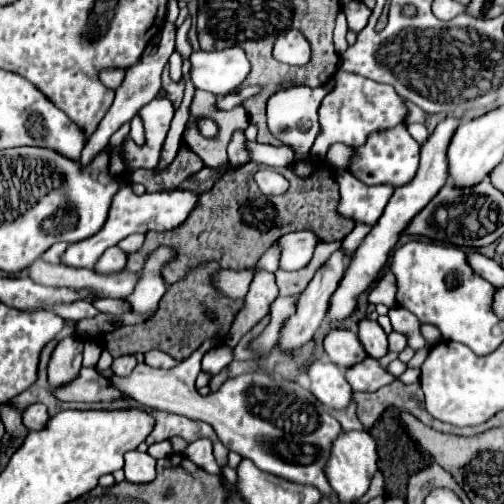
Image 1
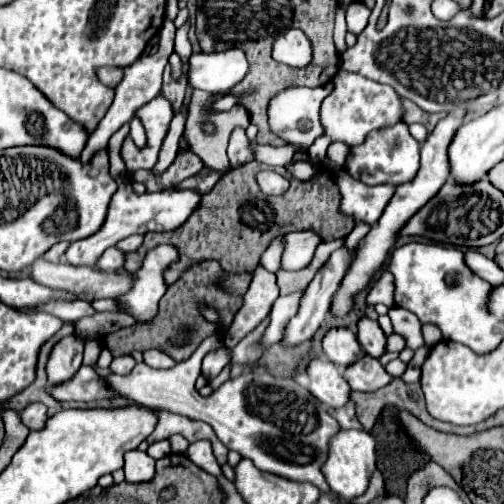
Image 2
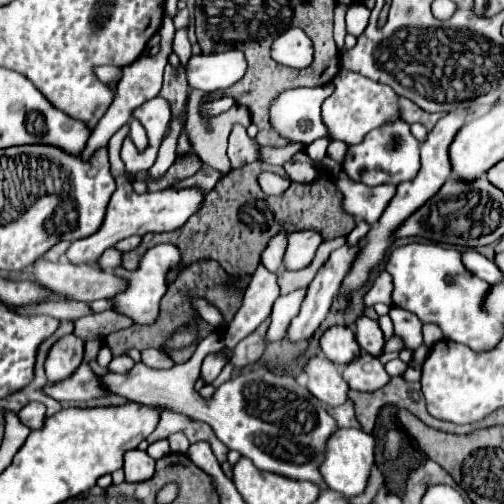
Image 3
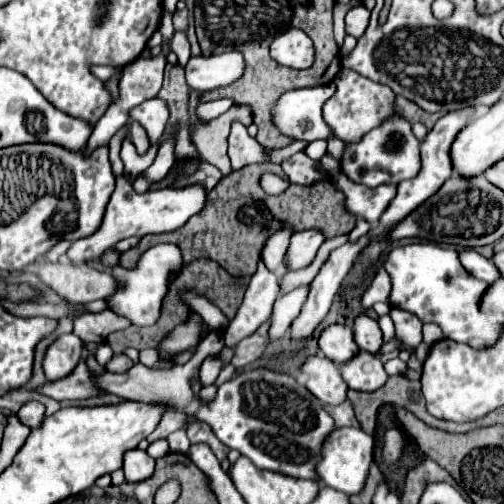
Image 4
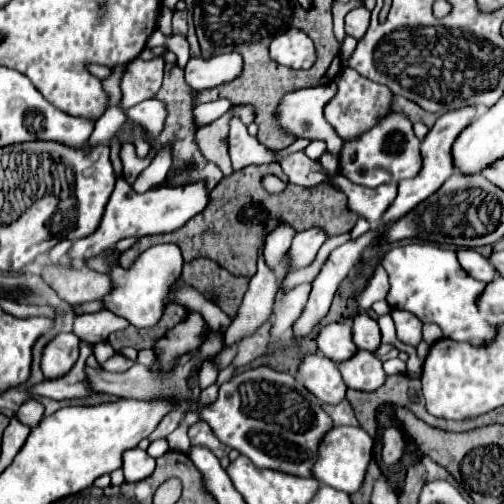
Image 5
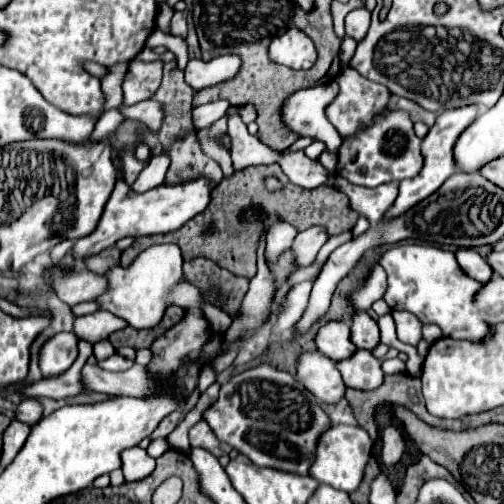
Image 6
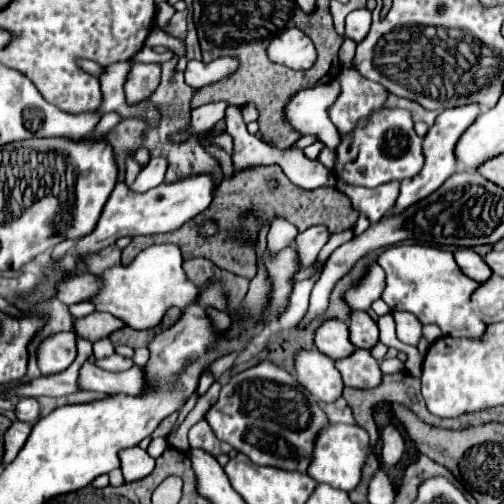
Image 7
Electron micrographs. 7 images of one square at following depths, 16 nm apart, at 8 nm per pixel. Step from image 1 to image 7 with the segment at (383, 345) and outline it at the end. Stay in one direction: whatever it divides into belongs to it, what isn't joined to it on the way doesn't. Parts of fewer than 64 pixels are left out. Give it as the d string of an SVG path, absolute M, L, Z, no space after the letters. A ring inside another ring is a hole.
M352 310L350 314L350 340L354 346L366 350L370 350L378 342L378 326L362 310Z

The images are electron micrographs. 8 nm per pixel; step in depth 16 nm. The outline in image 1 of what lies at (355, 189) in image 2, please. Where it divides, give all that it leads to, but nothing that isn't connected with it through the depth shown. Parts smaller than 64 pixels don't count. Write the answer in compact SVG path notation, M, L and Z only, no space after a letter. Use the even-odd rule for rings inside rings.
M336 172L336 182L340 186L340 206L338 212L356 222L364 222L374 226L382 216L390 196L394 194L394 186L368 186L348 172Z

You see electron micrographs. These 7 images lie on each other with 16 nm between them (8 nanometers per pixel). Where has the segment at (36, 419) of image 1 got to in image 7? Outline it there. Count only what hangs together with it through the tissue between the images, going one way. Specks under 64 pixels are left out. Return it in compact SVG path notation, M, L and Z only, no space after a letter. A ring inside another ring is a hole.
M22 398L16 404L16 418L22 422L36 422L40 416L40 406L36 402L36 398Z

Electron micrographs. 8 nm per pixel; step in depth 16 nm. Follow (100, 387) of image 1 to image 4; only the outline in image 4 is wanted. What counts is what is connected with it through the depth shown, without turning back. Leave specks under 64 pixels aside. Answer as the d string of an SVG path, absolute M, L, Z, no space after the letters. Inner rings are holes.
M82 344L80 364L76 364L76 368L68 376L54 382L44 382L40 388L36 388L36 392L54 400L84 400L100 394L96 388L92 388L94 384L88 376L86 358L88 358L88 348L86 344Z

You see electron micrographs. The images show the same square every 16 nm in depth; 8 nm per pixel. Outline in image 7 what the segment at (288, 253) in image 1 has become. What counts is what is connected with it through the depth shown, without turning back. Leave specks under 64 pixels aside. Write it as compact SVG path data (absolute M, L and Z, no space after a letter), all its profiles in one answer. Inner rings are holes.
M312 226L312 228L304 230L304 232L300 232L296 236L296 240L294 240L294 248L296 248L298 256L300 256L300 264L310 268L316 262L320 250L328 242L328 238L330 238L330 232L324 226Z

